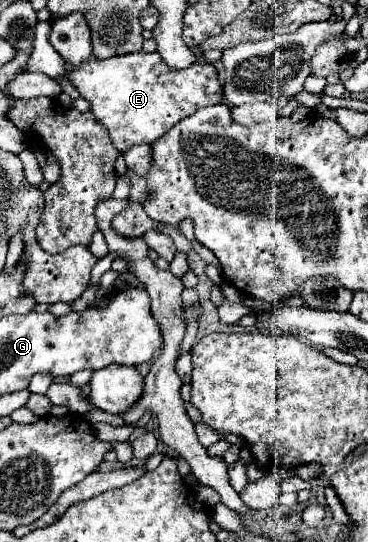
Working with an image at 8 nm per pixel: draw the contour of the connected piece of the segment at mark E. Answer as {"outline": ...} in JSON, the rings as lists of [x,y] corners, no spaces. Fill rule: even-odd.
{"outline":[[[144,50],[106,60],[90,56],[76,68],[66,62],[66,78],[90,102],[96,122],[108,130],[110,142],[120,152],[126,152],[134,144],[152,144],[202,106],[222,102],[222,86],[212,64],[194,62],[184,70],[172,70],[156,52]]]}

